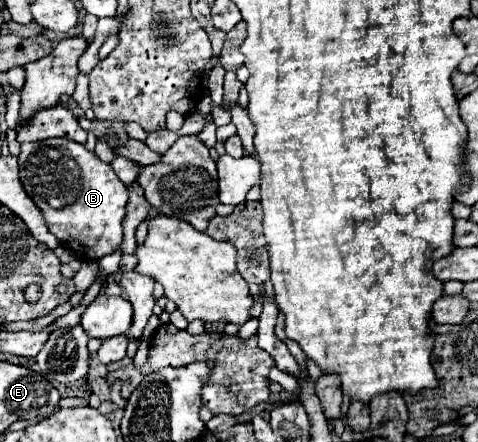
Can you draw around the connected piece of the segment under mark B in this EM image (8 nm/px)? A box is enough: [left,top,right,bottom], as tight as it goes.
[17,138,129,260]

